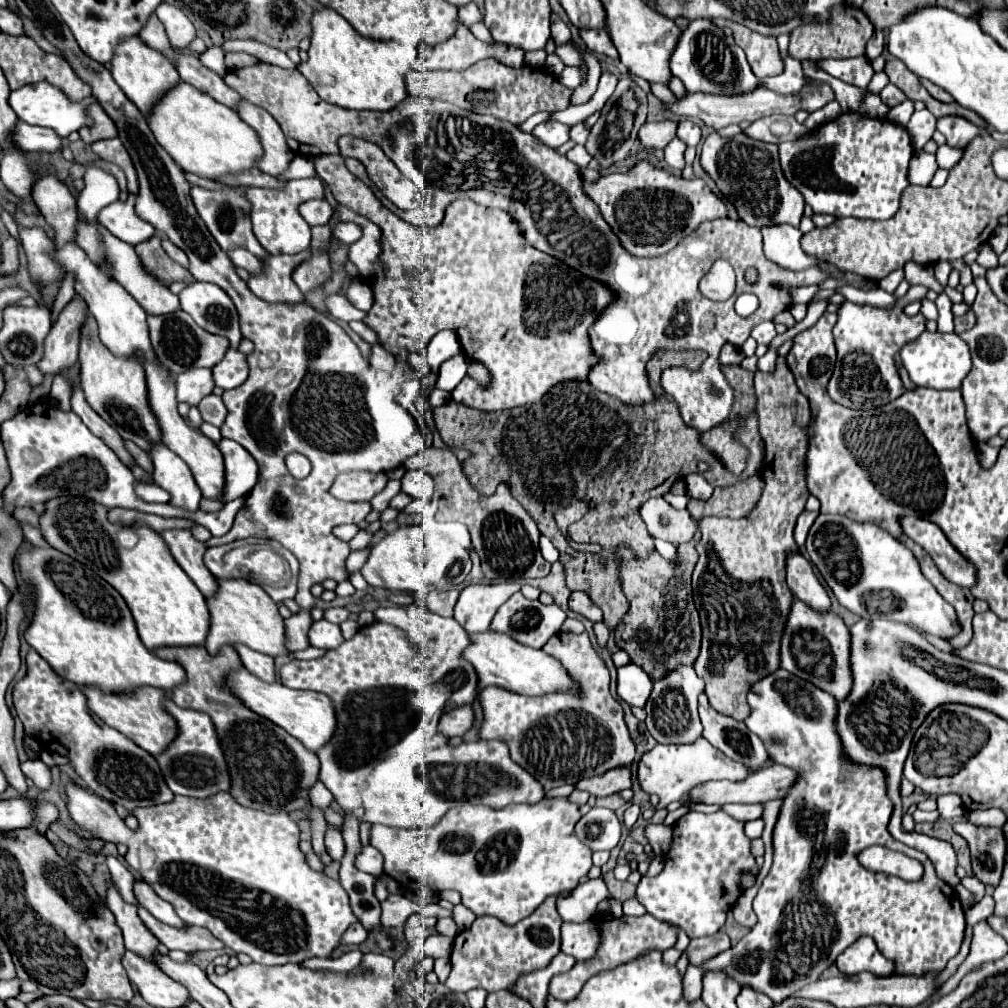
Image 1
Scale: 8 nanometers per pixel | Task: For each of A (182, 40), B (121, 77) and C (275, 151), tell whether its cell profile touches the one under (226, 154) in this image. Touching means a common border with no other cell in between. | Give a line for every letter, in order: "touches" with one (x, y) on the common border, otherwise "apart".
A: apart
B: touches (160, 96)
C: touches (254, 131)

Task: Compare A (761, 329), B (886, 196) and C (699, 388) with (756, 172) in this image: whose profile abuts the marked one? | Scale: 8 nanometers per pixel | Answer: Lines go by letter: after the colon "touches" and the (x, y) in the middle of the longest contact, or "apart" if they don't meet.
A: apart
B: touches (786, 177)
C: touches (749, 224)

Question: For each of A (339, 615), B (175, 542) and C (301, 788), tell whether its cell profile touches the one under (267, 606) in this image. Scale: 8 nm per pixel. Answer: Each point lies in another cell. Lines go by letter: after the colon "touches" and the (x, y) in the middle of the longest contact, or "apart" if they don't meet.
A: apart
B: touches (216, 588)
C: touches (218, 649)

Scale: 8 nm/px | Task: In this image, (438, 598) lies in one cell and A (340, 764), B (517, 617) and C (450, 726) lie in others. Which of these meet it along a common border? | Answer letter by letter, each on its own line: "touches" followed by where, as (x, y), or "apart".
A: touches (441, 615)
B: apart
C: apart

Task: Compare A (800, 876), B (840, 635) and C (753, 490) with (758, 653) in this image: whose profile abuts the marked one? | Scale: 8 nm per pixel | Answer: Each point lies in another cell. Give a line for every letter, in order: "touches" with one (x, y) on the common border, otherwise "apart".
A: touches (749, 686)
B: touches (782, 632)
C: touches (723, 517)

